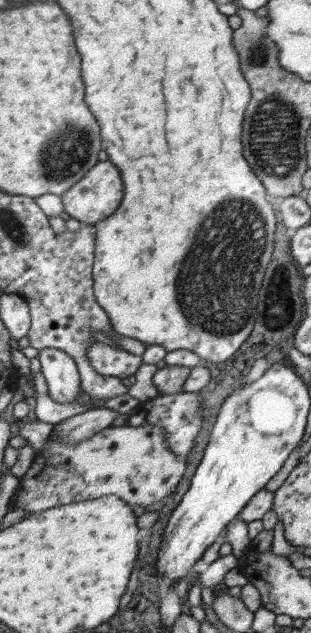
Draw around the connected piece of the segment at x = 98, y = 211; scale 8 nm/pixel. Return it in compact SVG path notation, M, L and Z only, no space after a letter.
M111 161L97 163L76 185L73 185L63 196L63 208L73 219L82 225L93 226L95 223L107 219L119 207L123 199L123 183L119 177L117 167Z

